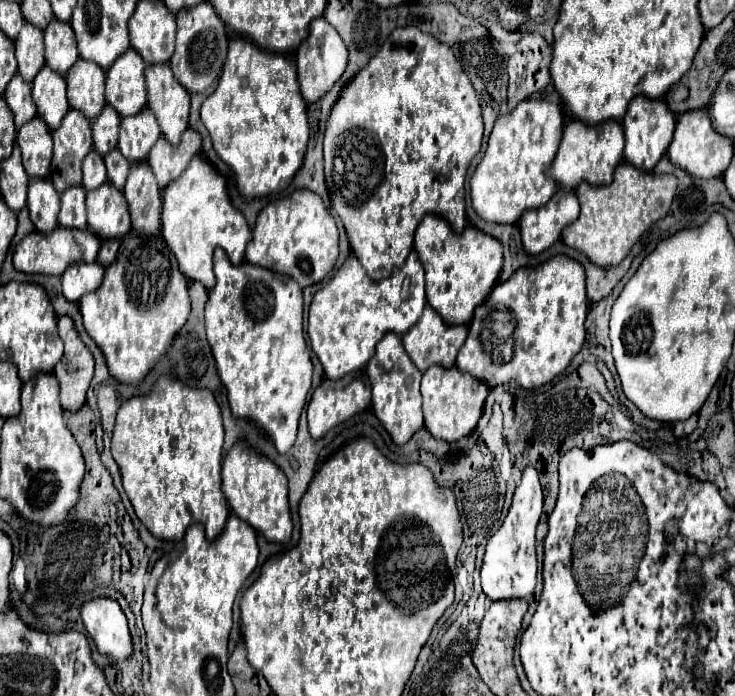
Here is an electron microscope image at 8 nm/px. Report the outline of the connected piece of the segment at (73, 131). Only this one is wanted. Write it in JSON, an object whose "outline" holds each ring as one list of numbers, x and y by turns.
{"outline":[[71,109,59,129,51,135,55,143,51,183,59,193,63,193,67,187,81,185,81,163,93,149,91,123,79,111]]}

